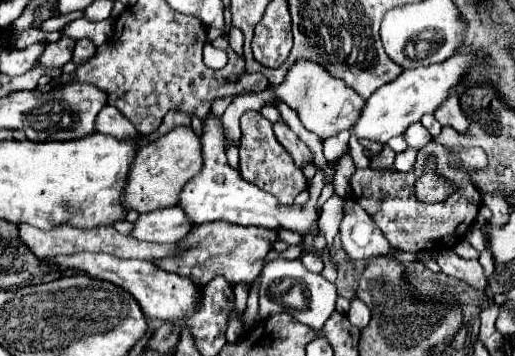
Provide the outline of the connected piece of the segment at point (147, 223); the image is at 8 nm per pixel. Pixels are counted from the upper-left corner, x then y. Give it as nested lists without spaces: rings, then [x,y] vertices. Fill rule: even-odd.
[[[171,206],[171,208],[139,214],[139,218],[133,224],[131,236],[141,242],[157,242],[157,244],[171,242],[171,244],[175,244],[181,238],[185,238],[191,228],[193,228],[193,224],[187,222],[181,208]]]

